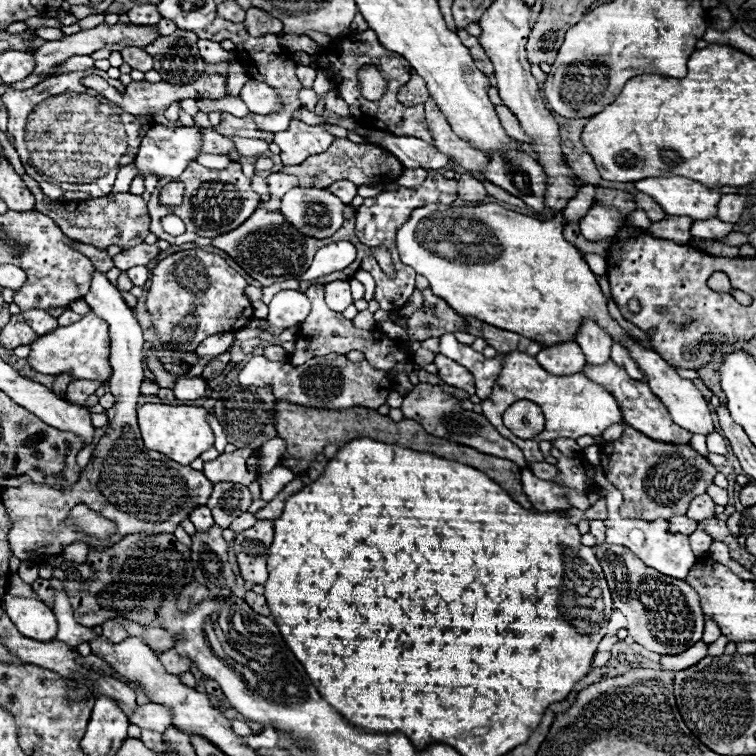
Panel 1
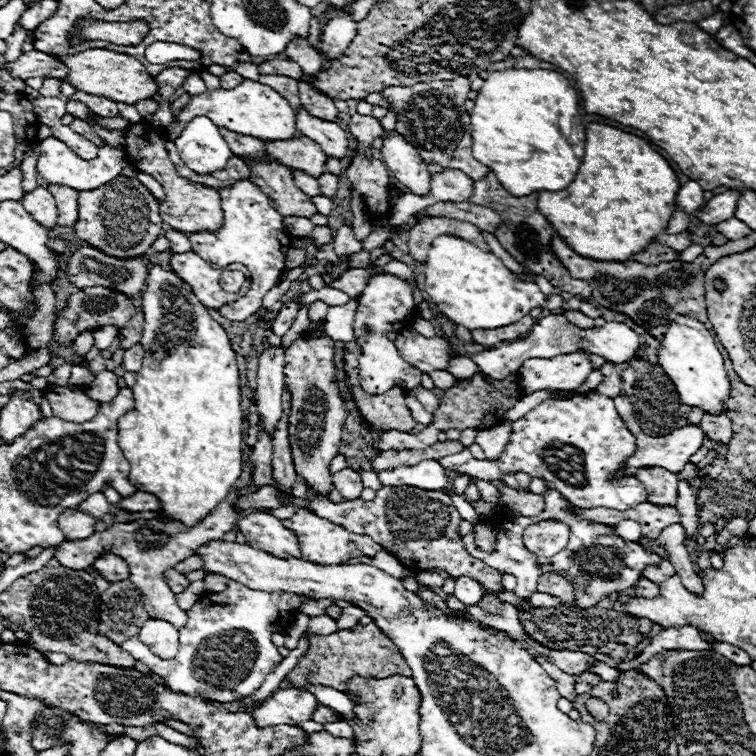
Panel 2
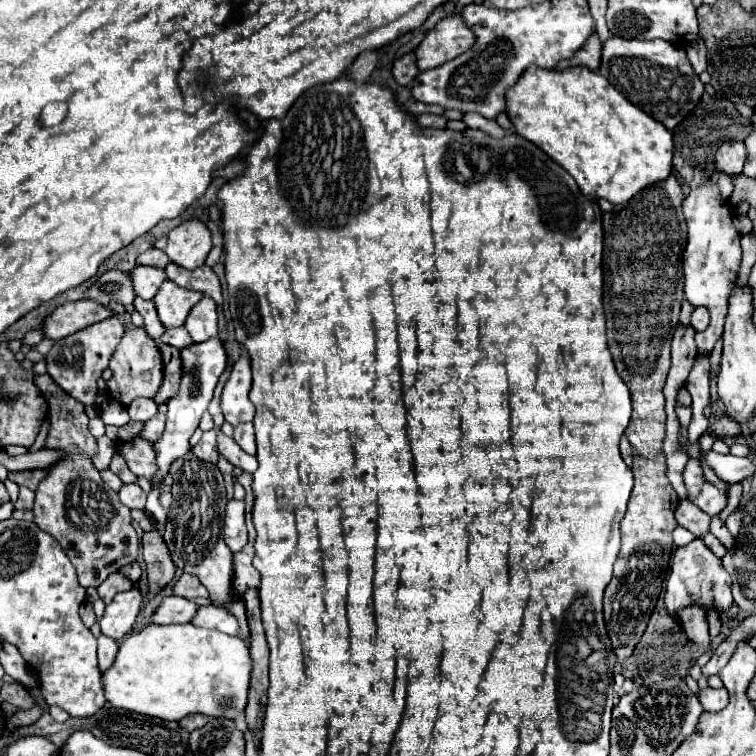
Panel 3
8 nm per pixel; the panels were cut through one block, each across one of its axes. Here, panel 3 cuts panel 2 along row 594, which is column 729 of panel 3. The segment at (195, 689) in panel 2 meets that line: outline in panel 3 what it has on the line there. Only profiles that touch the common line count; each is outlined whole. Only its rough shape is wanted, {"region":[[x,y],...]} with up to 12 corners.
{"region":[[714,180],[682,202],[684,296],[710,312],[708,354],[724,332],[742,248]]}

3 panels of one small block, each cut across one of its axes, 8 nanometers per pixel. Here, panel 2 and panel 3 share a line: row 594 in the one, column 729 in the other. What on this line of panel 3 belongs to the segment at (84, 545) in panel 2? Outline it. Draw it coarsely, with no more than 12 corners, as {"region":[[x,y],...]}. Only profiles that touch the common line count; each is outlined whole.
{"region":[[726,142],[716,152],[716,172],[742,174],[746,148]]}

